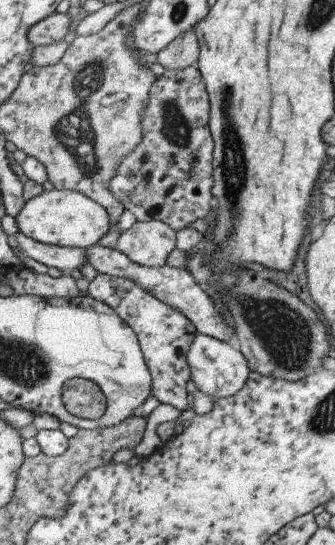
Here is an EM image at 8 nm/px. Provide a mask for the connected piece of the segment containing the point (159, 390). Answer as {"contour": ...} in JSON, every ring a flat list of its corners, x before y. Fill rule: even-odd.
{"contour":[[99,274,89,283,87,295,103,301,113,309,114,314,131,327,137,335,140,349,151,373,152,391,161,404,169,404,185,411,189,407,189,396,186,386,191,379,191,371,187,364,187,353,193,345,193,339,198,332,195,325,177,309,165,305,156,299,149,291,141,289,129,279,107,274]]}

